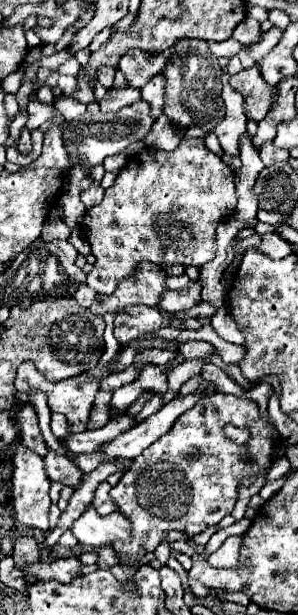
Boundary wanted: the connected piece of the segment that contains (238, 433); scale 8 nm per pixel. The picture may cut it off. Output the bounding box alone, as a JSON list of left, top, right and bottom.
[223,425,249,445]

